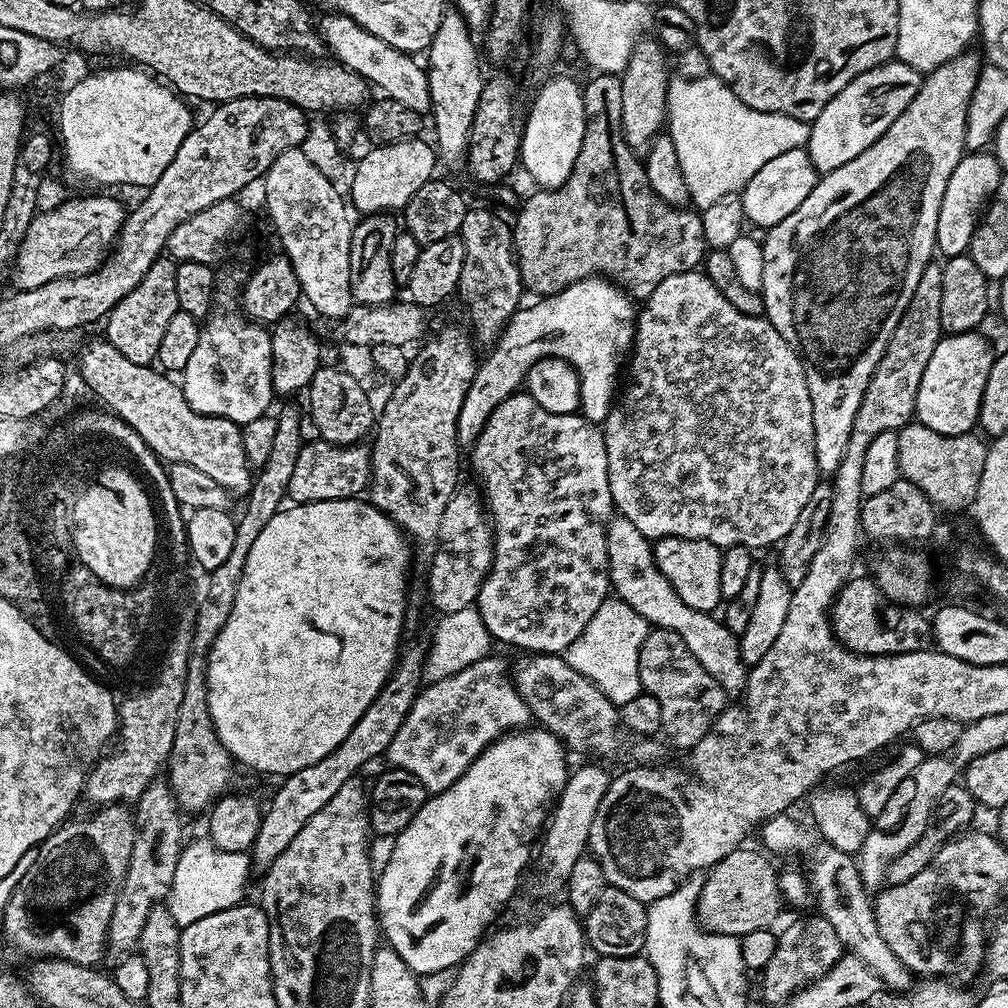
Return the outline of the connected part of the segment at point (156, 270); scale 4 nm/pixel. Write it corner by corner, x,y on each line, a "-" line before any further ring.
168,258
156,259
140,284
122,297
107,315
106,339
114,346
114,350
118,350
118,354
122,354
122,358
130,358
130,362
135,364
151,365
156,360
158,346
162,346
166,325
179,311
176,264

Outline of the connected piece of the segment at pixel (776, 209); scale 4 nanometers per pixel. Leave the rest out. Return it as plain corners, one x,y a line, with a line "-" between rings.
807,147
786,150
786,154
778,154
778,158
770,158
762,170
758,170
742,189
742,199
744,206
744,219
750,225
757,224
760,230
773,228
782,218
786,218
814,190
818,179
818,173
812,164
812,159
808,157

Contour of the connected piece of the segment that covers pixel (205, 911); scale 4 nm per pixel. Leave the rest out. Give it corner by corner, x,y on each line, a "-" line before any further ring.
201,838
191,844
192,841
180,853
178,870
174,870
172,890
166,901
166,907
170,910
170,914
174,914
174,922
178,922
180,929
190,926
190,922
198,922
198,918
218,914
241,903
245,899
244,891
248,888
248,875
254,872
254,861
248,852
218,850
218,846
214,846
207,838

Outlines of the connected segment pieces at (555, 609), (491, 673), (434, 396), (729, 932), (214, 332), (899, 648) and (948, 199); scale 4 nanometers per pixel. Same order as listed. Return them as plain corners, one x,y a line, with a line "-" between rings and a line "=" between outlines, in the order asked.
517,390
506,397
490,414
486,426
475,433
476,445
472,448
472,468
478,479
484,483
482,500
486,505
490,524
494,529
494,551
492,553
492,569
482,582
482,590
478,594
474,607
480,611
482,622
492,636
493,641
513,644
516,648
525,648
528,654
564,654
586,630
590,618
610,596
608,579
608,525
614,516
614,505
610,494
610,478
606,462
606,446
603,431
593,421
584,419
580,414
550,414
550,410
542,410
538,402
529,396
527,391
=
496,654
483,656
478,662
466,666
450,678
433,680
421,691
412,704
402,730
394,736
386,753
387,763
393,768
401,768
414,774
428,789
429,793
445,792
488,747
497,740
529,727
528,720
533,719
532,711
516,689
515,679
510,675
510,668
496,657
=
444,328
433,340
425,339
419,345
420,353
411,357
405,376
395,381
389,401
375,421
376,441
370,444
370,503
397,524
424,558
436,552
442,514
460,480
458,414
478,367
478,355
465,332
=
741,846
711,868
708,881
703,881
698,905
698,919
704,931
739,938
775,925
780,907
784,908
786,903
780,892
778,868
767,860
769,857
763,851
760,852
=
239,311
216,312
201,327
198,346
182,373
186,402
207,416
230,418
241,426
269,411
272,391
272,337
258,323
249,322
=
860,574
853,575
844,583
836,601
832,603
830,619
837,640
862,656
893,656
925,651
933,643
931,619
912,606
884,608
884,593
869,580
=
969,151
954,166
954,174
946,182
946,194
942,194
942,206
938,210
938,230
936,231
936,252
941,257
963,256
967,253
968,243
976,233
976,225
990,197
1000,185
1002,169
995,155

